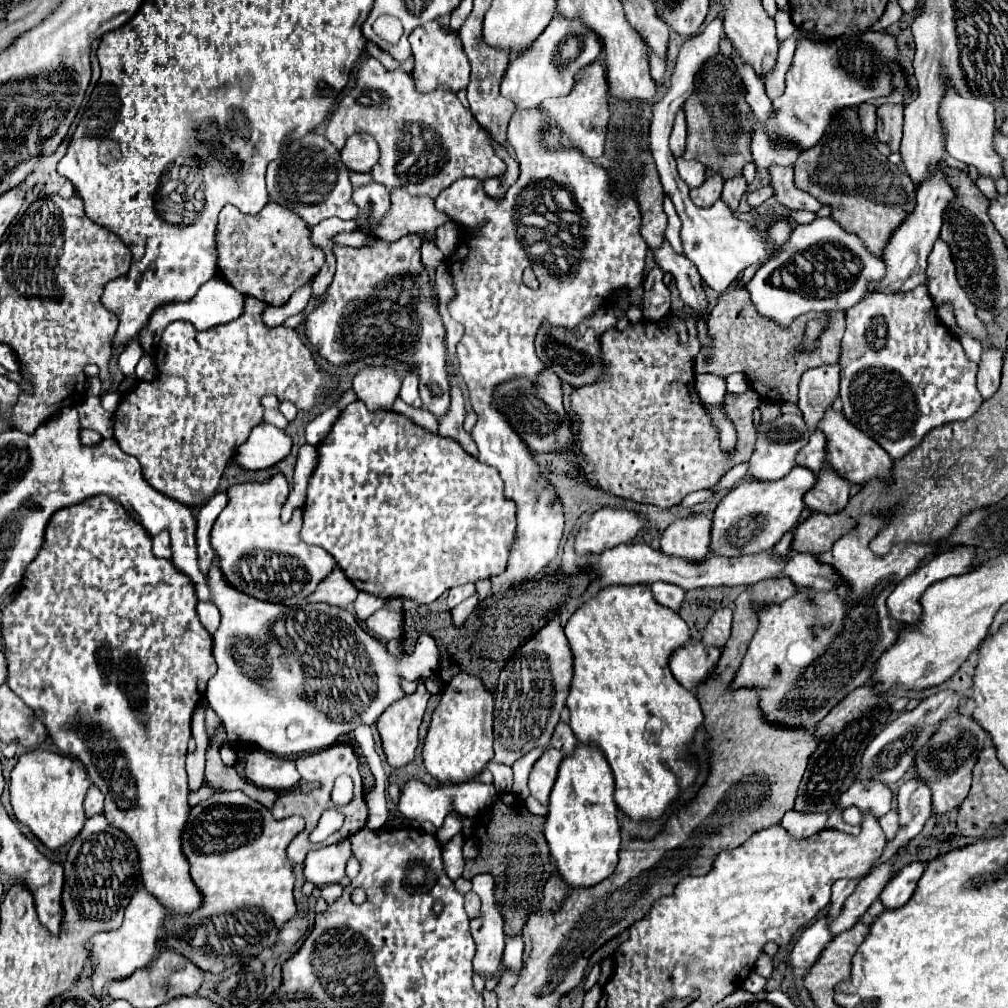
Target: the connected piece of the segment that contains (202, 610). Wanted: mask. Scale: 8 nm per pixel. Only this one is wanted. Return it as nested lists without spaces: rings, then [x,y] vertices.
[[[199,602],[197,604],[197,614],[199,614],[199,620],[209,634],[213,634],[219,628],[219,610],[213,604]]]

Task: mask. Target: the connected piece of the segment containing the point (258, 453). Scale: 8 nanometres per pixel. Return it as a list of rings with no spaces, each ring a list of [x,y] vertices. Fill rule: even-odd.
[[[263,422],[251,432],[247,442],[239,446],[235,462],[245,470],[261,470],[277,464],[289,452],[291,452],[291,438],[273,424]]]

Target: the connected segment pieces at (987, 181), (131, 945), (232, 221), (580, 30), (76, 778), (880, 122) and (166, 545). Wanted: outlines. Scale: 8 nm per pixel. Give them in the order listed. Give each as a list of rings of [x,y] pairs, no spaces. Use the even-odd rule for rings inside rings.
[[[979,176],[975,184],[990,200],[998,196],[994,181],[991,178],[983,178],[982,176]]]
[[[147,890],[135,892],[127,906],[123,926],[115,932],[99,932],[87,942],[91,946],[91,962],[95,962],[95,970],[97,970],[93,982],[103,986],[107,980],[113,980],[113,978],[119,980],[133,974],[139,968],[145,968],[153,960],[155,944],[163,930],[165,916],[167,916],[167,910],[153,894],[149,894]]]
[[[269,202],[255,216],[241,214],[235,206],[227,204],[219,214],[217,252],[219,272],[233,288],[241,294],[253,294],[273,306],[283,306],[325,262],[325,252],[311,242],[309,224],[301,220],[299,214],[275,202]]]
[[[559,16],[551,20],[551,24],[543,30],[543,34],[533,42],[531,50],[527,54],[517,56],[501,82],[501,94],[509,98],[517,110],[537,110],[543,100],[555,98],[555,96],[567,96],[573,90],[575,74],[595,62],[601,56],[601,44],[597,42],[597,36],[591,30],[585,30],[579,22],[567,22]],[[563,42],[571,46],[571,60],[561,60],[561,46]]]
[[[31,750],[31,752],[21,754],[19,762],[11,770],[11,782],[9,782],[11,806],[13,806],[15,818],[21,824],[25,824],[51,850],[65,846],[67,842],[71,842],[81,832],[81,826],[87,820],[85,812],[83,812],[83,800],[85,800],[87,788],[89,788],[89,776],[83,770],[83,766],[69,756],[49,752],[49,750]]]
[[[883,104],[877,108],[877,140],[885,142],[891,152],[899,152],[903,136],[903,104]]]
[[[161,532],[159,536],[153,538],[153,554],[157,554],[157,558],[165,558],[171,560],[171,542],[169,542],[169,534]]]

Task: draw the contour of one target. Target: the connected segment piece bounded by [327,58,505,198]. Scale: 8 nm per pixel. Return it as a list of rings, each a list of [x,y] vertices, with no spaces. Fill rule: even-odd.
[[[375,58],[363,62],[355,88],[341,98],[327,126],[327,138],[339,151],[356,132],[375,136],[381,150],[379,166],[389,166],[389,170],[375,170],[375,182],[383,184],[389,192],[399,188],[401,182],[413,196],[437,198],[441,190],[461,176],[485,180],[505,172],[503,160],[499,160],[489,146],[487,132],[475,122],[473,114],[461,106],[455,94],[445,94],[445,90],[435,90],[427,96],[417,94],[411,74],[405,70],[389,72]],[[371,90],[381,94],[383,106],[367,102],[363,94]]]

